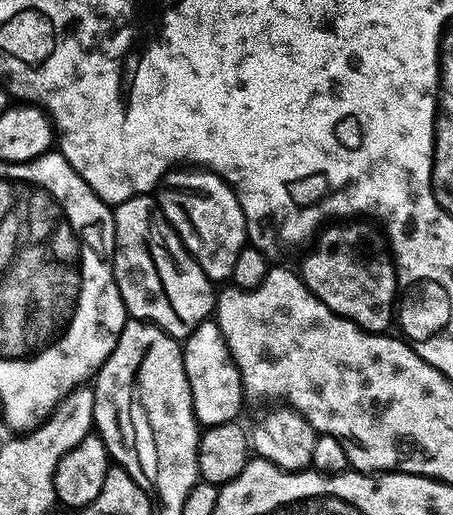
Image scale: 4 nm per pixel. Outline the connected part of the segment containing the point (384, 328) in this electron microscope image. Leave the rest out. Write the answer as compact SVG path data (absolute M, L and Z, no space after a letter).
M371 223L337 224L340 224L337 228L325 227L319 233L318 239L311 245L312 253L305 258L304 265L298 268L299 275L304 285L322 303L330 306L334 314L354 322L367 332L387 333L391 329L388 327L391 324L393 327L394 324L394 305L398 300L398 289L396 266L392 262L385 241Z

